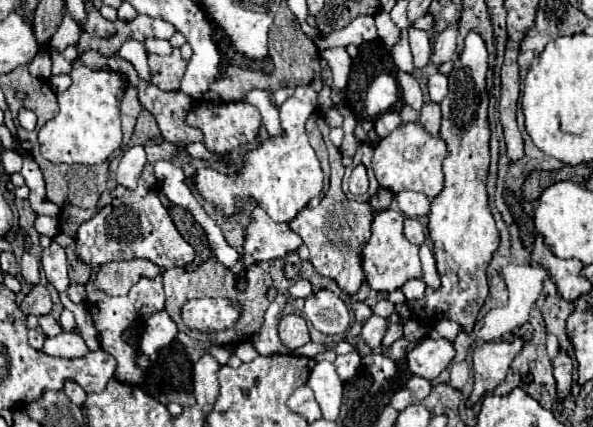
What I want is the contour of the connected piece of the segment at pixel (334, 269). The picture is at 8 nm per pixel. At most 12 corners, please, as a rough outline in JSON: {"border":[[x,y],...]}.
{"border":[[316,120],[330,154],[330,190],[290,222],[316,272],[356,294],[366,202],[342,192],[344,164],[330,126]]}

